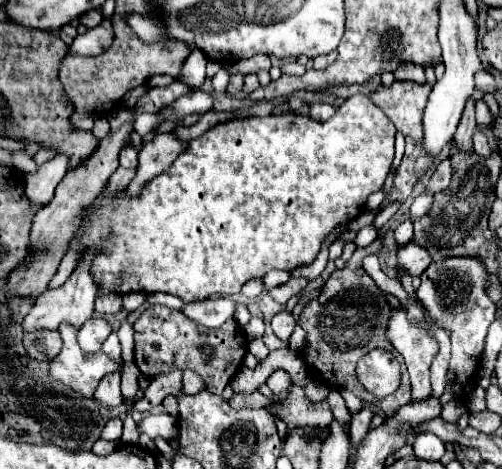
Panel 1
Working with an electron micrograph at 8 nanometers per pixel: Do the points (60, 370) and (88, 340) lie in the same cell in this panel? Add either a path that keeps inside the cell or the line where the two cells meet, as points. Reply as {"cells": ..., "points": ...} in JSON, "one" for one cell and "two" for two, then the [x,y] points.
{"cells":"two","points":[[78,329],[78,343],[80,349],[83,351],[84,357],[91,357],[93,354],[96,354],[98,351],[100,351]]}

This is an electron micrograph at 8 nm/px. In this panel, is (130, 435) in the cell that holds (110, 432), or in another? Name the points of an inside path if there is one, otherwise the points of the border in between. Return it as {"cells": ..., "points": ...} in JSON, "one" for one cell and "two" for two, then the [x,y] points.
{"cells":"two","points":[[120,442],[122,436],[123,421]]}

